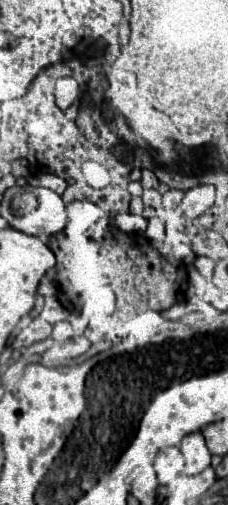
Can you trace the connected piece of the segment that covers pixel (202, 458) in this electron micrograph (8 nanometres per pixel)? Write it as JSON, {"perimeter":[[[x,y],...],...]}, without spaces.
{"perimeter":[[[193,432],[193,434],[185,436],[179,444],[179,450],[187,460],[187,472],[189,474],[197,474],[211,464],[211,452],[205,444],[203,432]]]}

